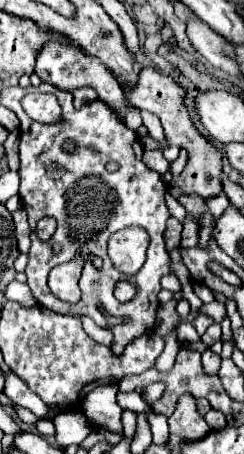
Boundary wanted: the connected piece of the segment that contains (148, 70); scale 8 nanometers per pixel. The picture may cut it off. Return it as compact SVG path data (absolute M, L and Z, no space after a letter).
M148 65L148 67L144 67L140 71L140 77L138 77L136 85L132 89L124 89L124 95L138 109L146 109L150 113L156 113L156 117L162 121L162 127L164 127L164 133L166 133L167 147L168 145L178 145L178 147L186 149L188 155L190 155L184 173L170 185L170 195L172 197L178 197L178 195L186 195L186 193L198 193L198 195L202 195L206 199L206 197L212 197L212 195L222 193L222 185L220 185L222 155L218 153L216 147L212 147L212 143L208 143L196 131L194 123L190 121L188 109L182 105L184 89L180 85L176 85L168 75L160 73L152 65Z

